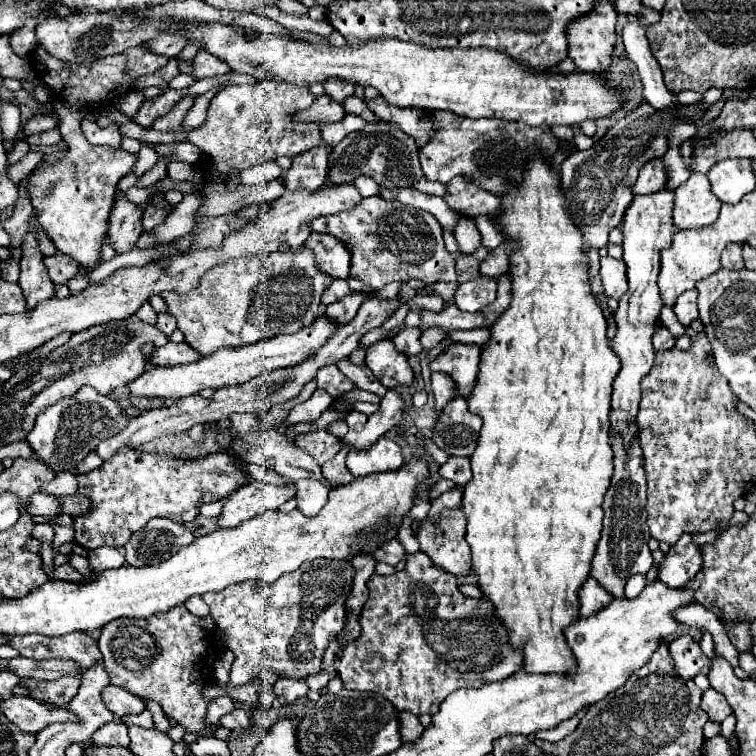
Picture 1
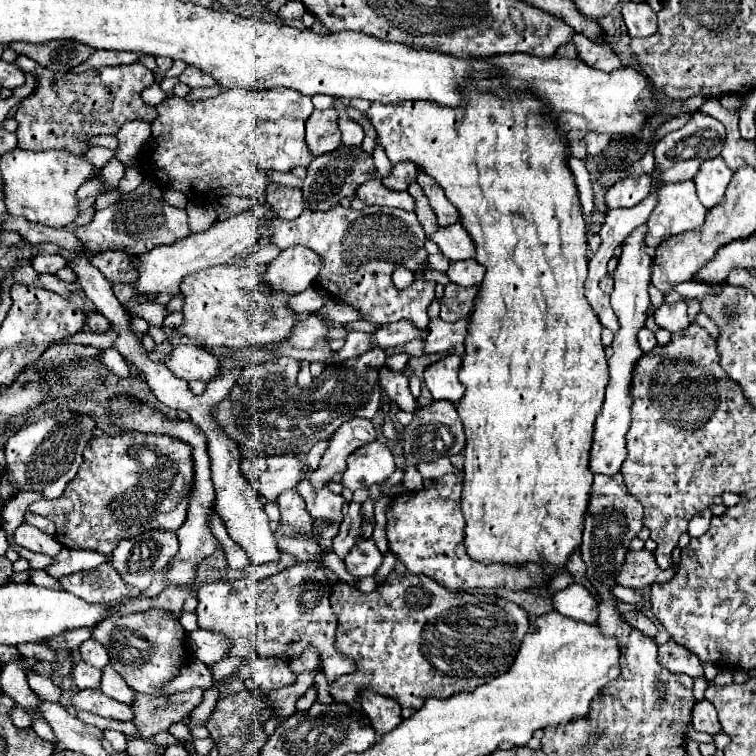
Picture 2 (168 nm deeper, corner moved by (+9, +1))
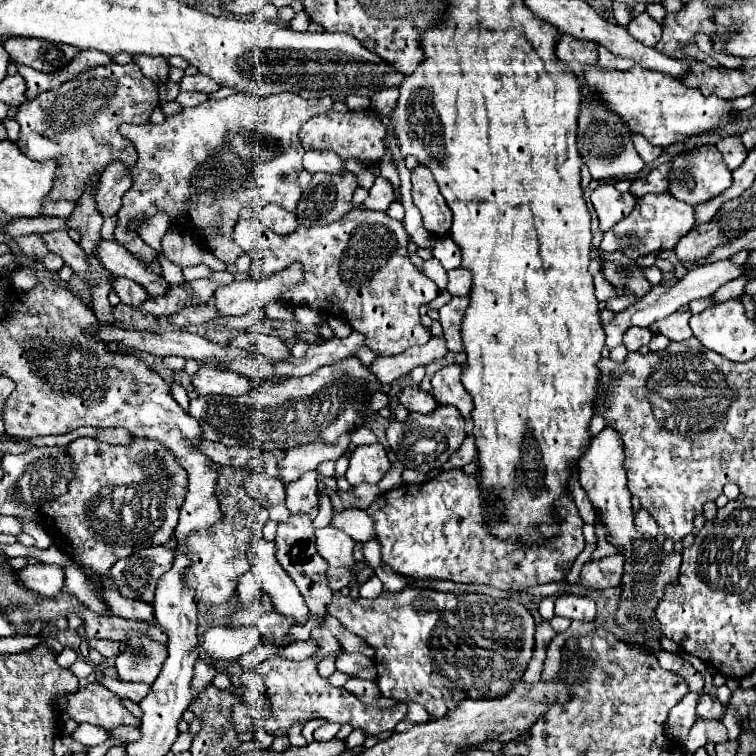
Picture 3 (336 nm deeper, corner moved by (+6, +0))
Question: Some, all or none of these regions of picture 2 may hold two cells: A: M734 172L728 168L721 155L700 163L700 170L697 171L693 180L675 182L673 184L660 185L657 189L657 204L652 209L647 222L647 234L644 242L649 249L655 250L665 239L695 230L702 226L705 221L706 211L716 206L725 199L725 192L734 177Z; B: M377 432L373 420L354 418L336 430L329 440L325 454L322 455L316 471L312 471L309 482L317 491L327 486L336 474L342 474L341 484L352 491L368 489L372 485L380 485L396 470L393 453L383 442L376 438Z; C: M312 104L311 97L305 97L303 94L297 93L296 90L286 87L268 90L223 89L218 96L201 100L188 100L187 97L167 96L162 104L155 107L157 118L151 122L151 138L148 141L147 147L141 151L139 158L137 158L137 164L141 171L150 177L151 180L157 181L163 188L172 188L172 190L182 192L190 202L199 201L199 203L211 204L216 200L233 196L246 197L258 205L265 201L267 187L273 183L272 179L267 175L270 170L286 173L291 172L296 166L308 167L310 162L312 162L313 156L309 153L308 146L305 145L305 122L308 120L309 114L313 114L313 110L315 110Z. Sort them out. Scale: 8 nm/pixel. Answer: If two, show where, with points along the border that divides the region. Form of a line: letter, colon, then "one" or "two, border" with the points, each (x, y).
A: two, border (692, 180), (697, 198), (707, 208)
B: two, border (376, 440), (372, 440), (357, 448), (346, 459), (346, 467), (342, 474)
C: one

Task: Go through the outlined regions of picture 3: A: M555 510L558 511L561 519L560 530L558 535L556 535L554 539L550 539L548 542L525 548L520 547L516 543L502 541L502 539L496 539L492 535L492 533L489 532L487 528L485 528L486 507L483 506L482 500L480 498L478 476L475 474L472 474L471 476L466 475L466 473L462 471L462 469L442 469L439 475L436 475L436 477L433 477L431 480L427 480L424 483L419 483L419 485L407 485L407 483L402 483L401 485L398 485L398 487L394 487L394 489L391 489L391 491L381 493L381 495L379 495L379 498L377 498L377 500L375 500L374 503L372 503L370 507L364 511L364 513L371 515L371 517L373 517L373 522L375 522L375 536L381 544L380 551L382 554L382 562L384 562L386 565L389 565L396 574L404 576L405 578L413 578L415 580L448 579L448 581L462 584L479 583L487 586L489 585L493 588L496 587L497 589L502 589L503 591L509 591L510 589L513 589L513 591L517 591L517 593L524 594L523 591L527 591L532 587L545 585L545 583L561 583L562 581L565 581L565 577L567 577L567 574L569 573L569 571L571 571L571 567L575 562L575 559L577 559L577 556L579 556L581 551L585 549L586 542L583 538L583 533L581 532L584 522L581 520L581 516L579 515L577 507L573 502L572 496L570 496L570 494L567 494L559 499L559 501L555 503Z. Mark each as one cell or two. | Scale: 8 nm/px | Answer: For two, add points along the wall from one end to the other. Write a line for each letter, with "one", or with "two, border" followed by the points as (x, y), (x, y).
A: one

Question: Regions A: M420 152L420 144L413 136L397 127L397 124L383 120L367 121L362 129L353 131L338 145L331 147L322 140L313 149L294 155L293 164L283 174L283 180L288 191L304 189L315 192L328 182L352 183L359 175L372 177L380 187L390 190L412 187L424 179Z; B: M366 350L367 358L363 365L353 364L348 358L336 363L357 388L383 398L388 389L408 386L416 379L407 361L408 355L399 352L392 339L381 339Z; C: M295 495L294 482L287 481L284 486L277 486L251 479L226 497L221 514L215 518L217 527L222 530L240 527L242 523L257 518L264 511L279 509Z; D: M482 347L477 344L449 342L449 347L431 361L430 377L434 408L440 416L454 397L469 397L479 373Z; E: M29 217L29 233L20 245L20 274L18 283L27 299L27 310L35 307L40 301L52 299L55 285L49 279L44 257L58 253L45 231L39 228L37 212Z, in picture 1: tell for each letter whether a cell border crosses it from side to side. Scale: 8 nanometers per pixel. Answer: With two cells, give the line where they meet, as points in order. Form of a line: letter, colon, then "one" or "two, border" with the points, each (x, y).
A: two, border (332, 147), (329, 153), (328, 181)
B: two, border (366, 363), (372, 374), (388, 388)
C: one
D: two, border (432, 372), (445, 372), (456, 384), (456, 391), (459, 395)
E: two, border (39, 228), (37, 239), (40, 251), (44, 256)

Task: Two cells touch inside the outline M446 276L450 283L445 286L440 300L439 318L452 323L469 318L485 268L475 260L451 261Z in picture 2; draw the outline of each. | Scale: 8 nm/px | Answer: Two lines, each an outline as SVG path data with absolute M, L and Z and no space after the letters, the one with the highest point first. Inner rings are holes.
M475 260L451 261L446 276L452 285L463 286L463 288L480 285L484 279L485 268L477 264Z
M448 283L444 289L444 296L440 300L439 318L448 323L469 318L478 292L479 285L463 288Z

